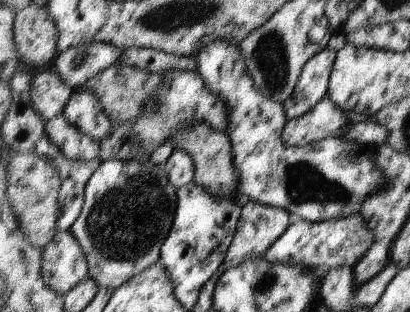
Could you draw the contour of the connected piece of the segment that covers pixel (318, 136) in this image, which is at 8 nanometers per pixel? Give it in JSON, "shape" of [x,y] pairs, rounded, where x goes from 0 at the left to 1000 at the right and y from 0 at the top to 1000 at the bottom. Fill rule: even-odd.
{"shape":[[[793,304],[780,333],[751,362],[729,378],[700,381],[690,449],[707,471],[749,468],[798,439],[832,439],[849,401],[839,353]]]}

